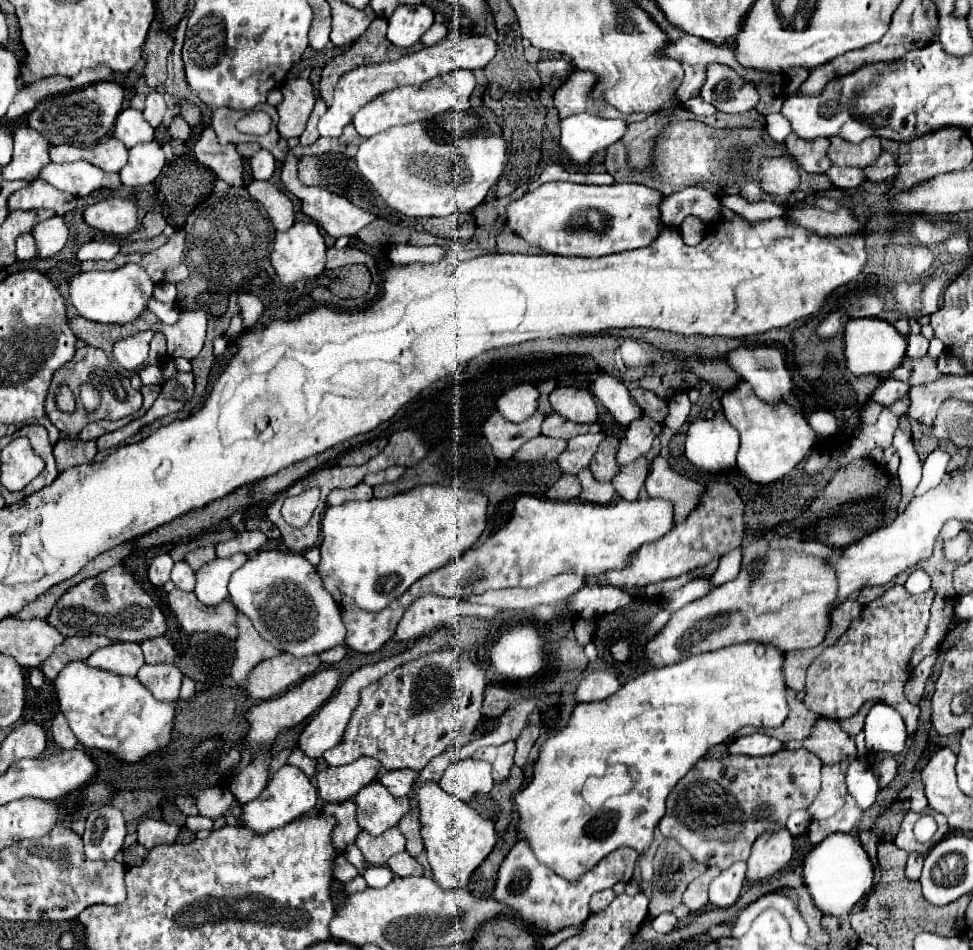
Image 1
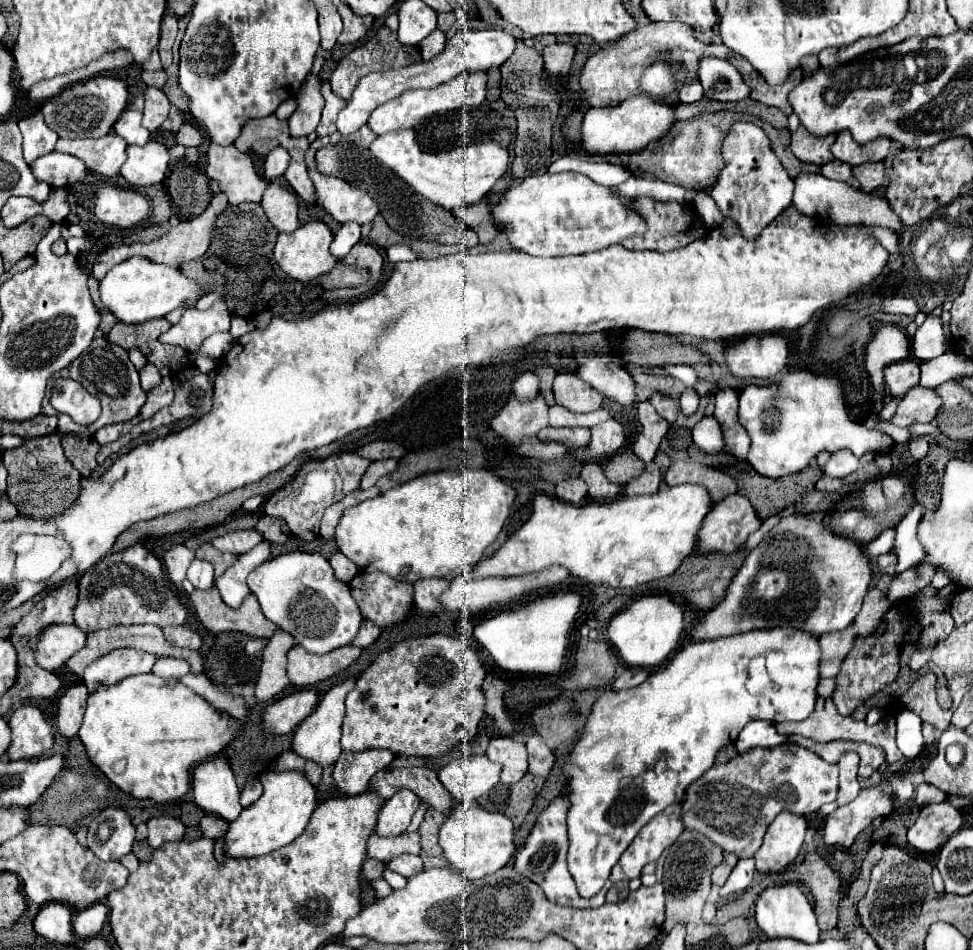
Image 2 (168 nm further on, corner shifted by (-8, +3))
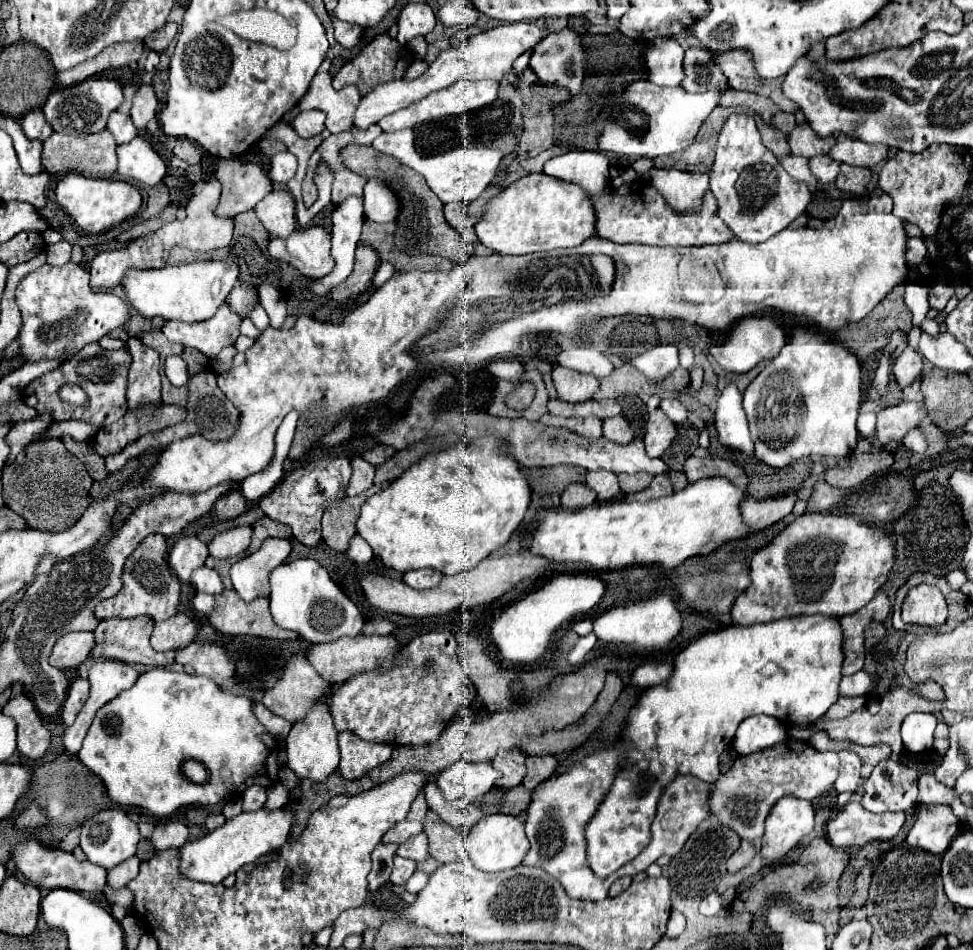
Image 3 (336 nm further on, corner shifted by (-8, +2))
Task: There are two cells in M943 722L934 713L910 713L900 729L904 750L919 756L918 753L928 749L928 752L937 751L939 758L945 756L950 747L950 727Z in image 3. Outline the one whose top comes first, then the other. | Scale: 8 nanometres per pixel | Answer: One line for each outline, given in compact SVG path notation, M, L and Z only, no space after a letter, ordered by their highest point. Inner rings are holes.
M910 713L902 721L900 729L904 750L919 756L921 751L932 751L934 732L939 722L939 715L934 713Z
M939 719L938 725L936 725L934 732L934 742L932 745L932 751L935 753L937 751L938 757L946 755L946 751L950 747L950 727L947 724L943 723L943 719Z

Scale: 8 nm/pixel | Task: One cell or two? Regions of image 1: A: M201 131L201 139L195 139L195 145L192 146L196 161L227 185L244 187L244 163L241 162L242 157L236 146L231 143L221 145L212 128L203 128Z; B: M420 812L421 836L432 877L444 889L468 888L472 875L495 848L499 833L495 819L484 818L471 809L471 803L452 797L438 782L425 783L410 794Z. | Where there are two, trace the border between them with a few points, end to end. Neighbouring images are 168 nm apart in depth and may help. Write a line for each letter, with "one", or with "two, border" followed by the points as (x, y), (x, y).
A: one
B: one

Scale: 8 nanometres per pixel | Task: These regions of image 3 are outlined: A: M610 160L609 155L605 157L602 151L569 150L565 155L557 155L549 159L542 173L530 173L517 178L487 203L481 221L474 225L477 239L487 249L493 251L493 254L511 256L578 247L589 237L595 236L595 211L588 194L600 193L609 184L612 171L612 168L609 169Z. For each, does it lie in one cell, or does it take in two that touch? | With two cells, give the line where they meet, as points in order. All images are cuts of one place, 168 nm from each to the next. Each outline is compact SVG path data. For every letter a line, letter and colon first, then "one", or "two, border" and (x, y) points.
A: two, border (542, 173), (545, 172), (562, 180), (574, 182), (588, 193)

